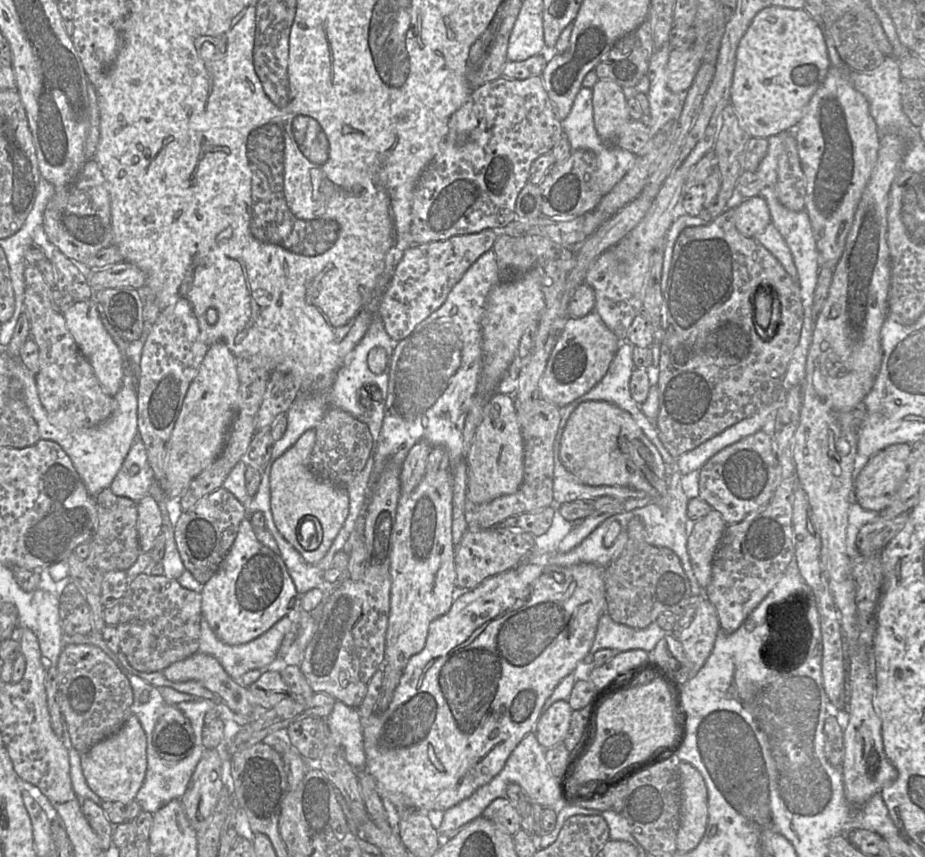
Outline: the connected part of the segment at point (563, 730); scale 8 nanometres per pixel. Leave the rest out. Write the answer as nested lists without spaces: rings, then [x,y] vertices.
[[[559,700],[541,713],[533,733],[544,748],[549,749],[563,743],[569,730],[572,712],[568,701]]]

